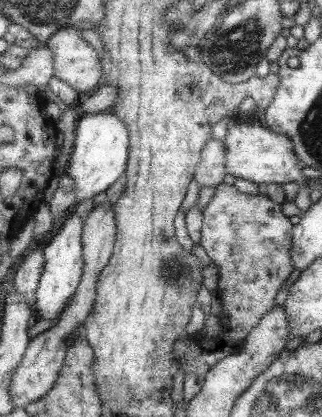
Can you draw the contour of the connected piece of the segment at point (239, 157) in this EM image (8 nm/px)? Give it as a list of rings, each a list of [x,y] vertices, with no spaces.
[[[235,123],[227,129],[226,138],[223,141],[226,146],[225,165],[228,174],[256,185],[304,183],[302,169],[298,165],[299,155],[295,151],[295,146],[292,145],[292,139],[286,137],[284,133],[276,133],[267,124],[260,127],[260,123]]]

